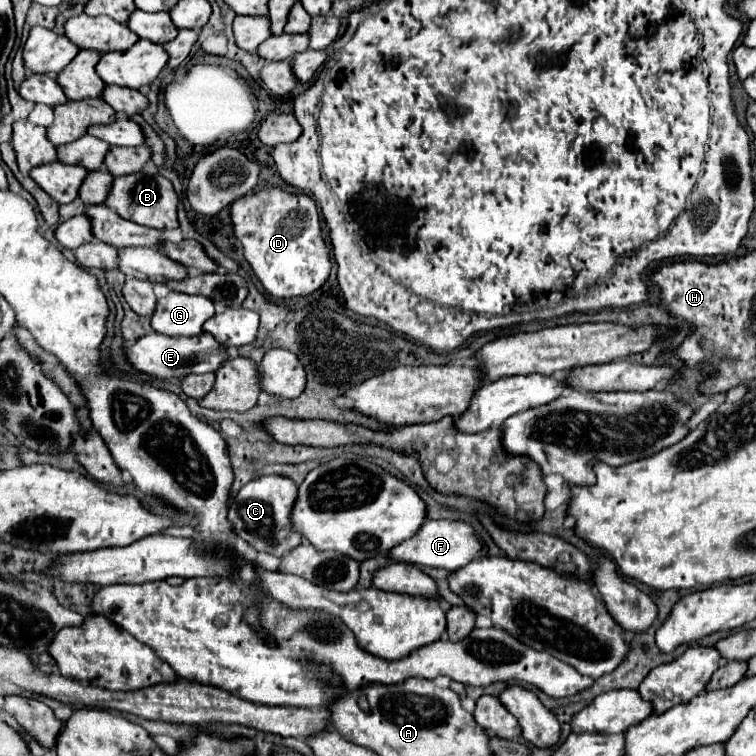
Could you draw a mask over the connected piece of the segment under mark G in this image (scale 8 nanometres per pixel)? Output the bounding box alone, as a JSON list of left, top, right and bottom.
[152,292,214,336]

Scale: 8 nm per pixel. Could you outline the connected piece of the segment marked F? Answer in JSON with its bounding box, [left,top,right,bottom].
[386,520,488,572]

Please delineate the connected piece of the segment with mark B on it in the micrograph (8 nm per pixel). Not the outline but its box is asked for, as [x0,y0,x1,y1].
[104,172,178,228]

